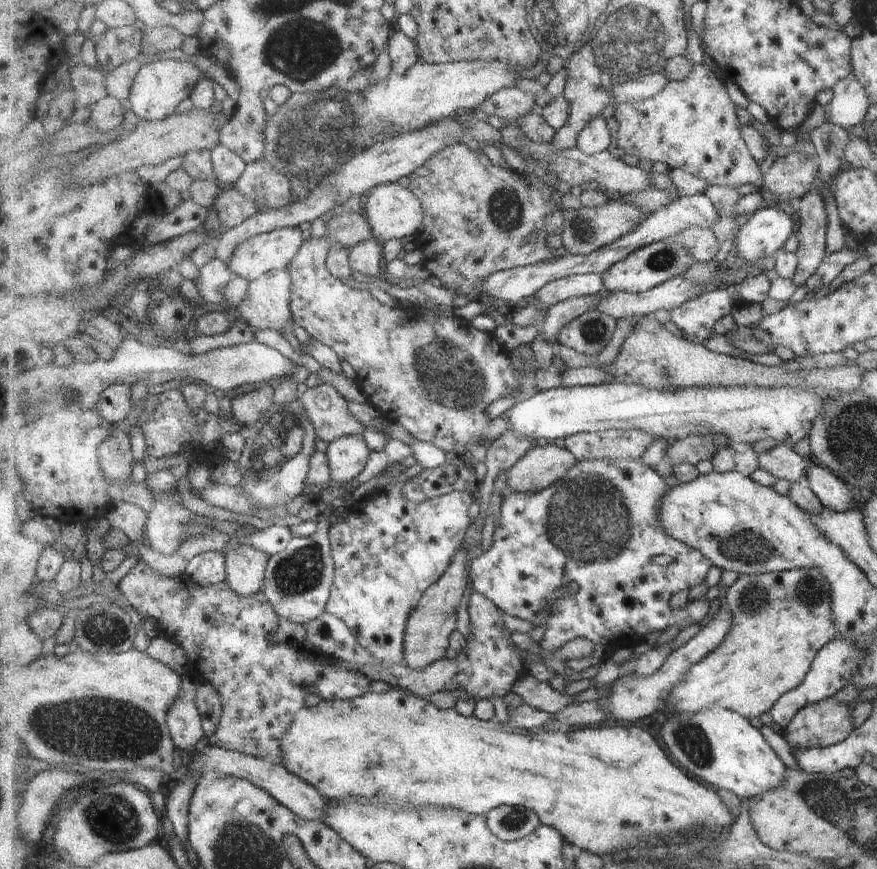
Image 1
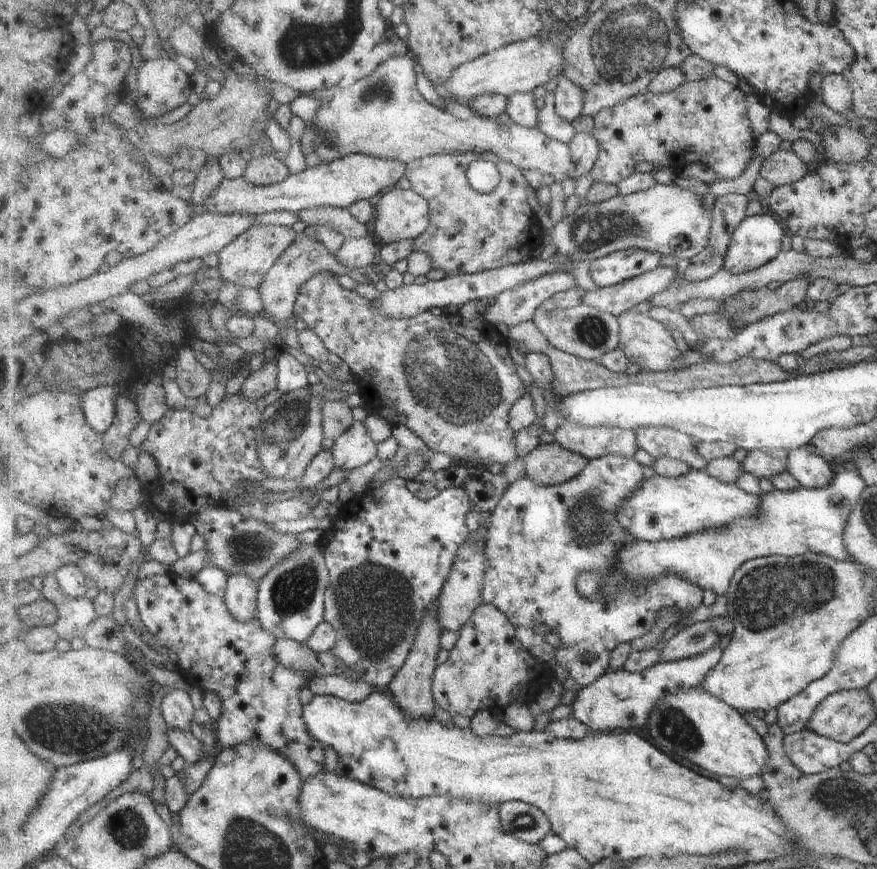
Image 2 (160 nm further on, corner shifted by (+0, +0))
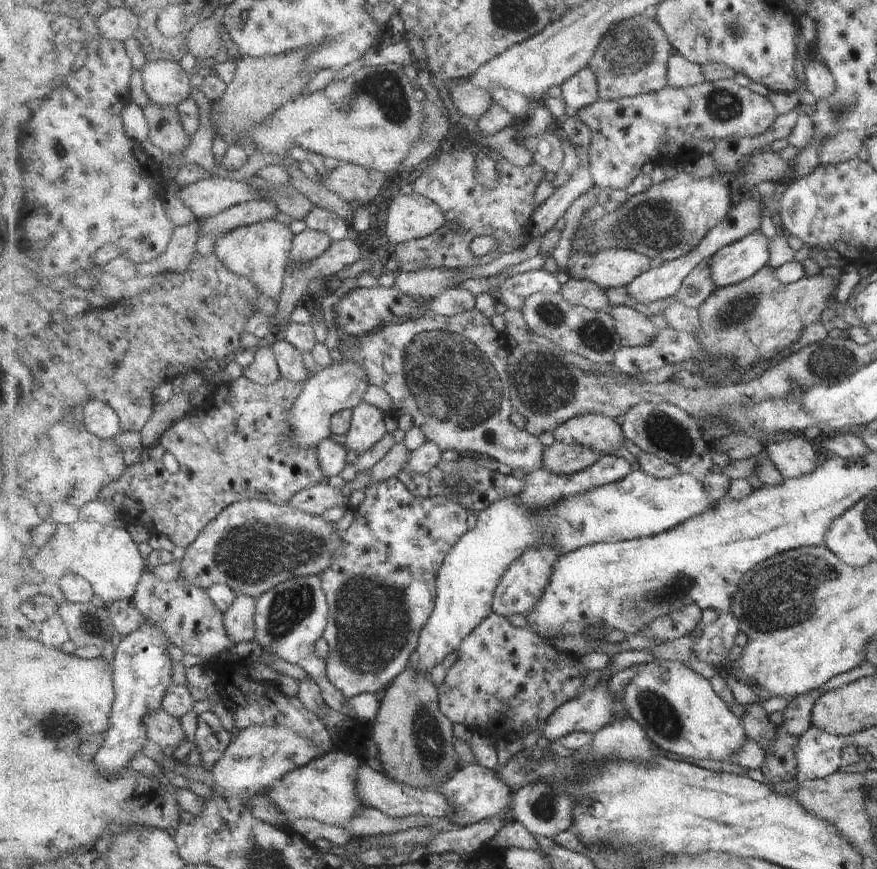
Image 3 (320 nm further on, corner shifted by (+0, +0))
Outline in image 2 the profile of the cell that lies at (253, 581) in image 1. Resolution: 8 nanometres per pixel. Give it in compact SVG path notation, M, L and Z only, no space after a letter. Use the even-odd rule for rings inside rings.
M245 575L228 579L225 596L230 611L240 621L253 621L257 618L259 584Z

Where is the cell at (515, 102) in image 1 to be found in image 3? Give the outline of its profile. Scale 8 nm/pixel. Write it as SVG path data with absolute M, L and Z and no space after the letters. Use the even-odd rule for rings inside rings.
M465 79L451 87L449 93L459 114L473 120L481 119L493 106L497 105L491 92L479 89Z

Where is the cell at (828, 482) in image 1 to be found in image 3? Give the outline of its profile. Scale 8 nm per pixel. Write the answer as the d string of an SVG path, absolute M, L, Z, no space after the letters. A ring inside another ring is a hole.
M803 435L768 441L765 447L769 459L783 472L785 479L801 478L817 468L816 452Z

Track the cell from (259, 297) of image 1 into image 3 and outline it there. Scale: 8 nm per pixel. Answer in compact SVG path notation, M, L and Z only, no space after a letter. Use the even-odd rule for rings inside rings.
M305 229L294 236L293 249L288 263L299 264L299 262L311 262L311 260L319 258L321 254L325 254L331 247L331 244L332 240L327 234Z

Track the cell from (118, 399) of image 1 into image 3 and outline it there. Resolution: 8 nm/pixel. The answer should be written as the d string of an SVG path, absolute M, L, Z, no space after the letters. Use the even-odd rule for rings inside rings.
M94 398L85 402L83 410L83 420L86 427L95 436L102 439L114 439L123 431L120 416L107 402Z

